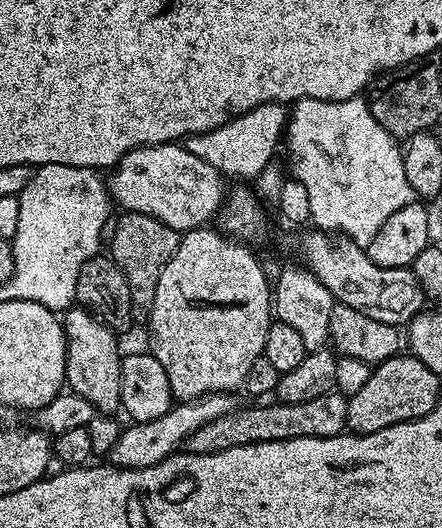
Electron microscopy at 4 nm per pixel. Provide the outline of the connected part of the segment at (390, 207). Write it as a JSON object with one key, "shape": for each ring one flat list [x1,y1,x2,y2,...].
{"shape":[[360,96,337,102,302,98,291,110,292,115,288,118,290,174,306,188,306,196,310,200,311,225,368,247,370,240,378,236,378,228,382,228,382,224,390,220,398,208,414,201,410,180,406,180,401,143,390,132,386,132,378,120,374,120,367,101]]}

